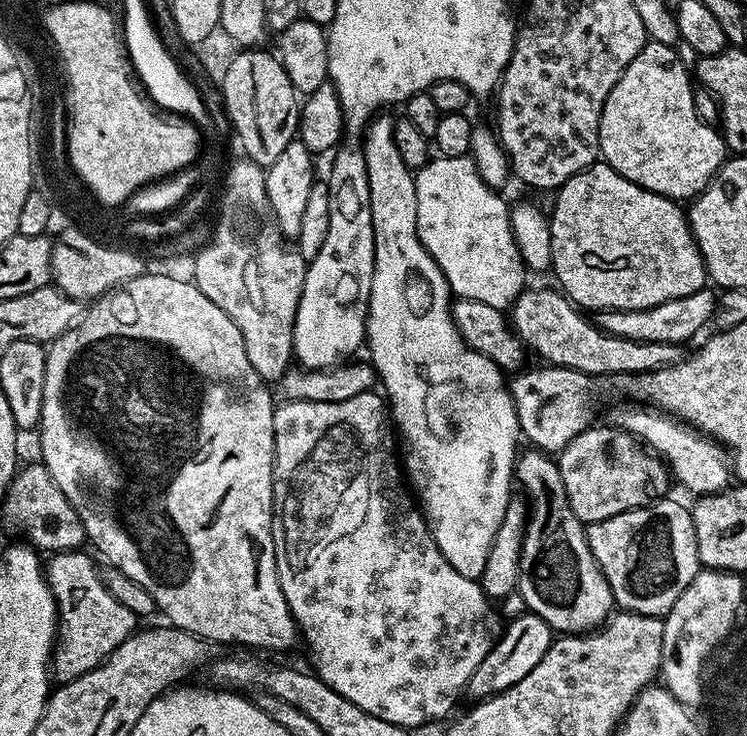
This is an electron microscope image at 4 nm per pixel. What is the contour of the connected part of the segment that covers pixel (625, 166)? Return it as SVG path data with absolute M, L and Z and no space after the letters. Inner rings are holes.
M655 42L645 44L634 62L626 66L614 90L610 90L606 106L602 106L600 156L603 163L622 174L622 178L654 194L668 196L674 201L688 202L699 196L701 190L716 177L716 171L724 165L726 149L723 135L700 117L692 84L694 85L693 77L689 69L676 57L673 45Z

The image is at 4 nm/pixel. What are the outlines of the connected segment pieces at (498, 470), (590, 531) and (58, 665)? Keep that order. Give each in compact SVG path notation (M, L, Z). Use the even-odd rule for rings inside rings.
M380 114L369 123L362 137L362 151L366 162L366 174L370 182L370 214L374 226L374 278L370 282L370 298L368 299L368 317L366 318L366 330L364 339L366 341L367 359L376 371L376 378L390 413L390 419L398 433L399 443L402 445L402 468L422 505L424 519L428 521L428 529L442 552L442 558L462 574L462 578L479 580L482 570L486 570L486 558L490 554L490 546L494 542L494 534L498 534L498 526L502 526L502 514L506 514L508 501L514 496L514 467L518 455L516 439L521 439L518 414L516 413L512 396L509 392L509 381L505 373L490 358L478 354L473 348L469 348L458 326L452 321L452 306L454 297L438 262L430 258L426 246L418 238L418 194L416 193L416 177L413 169L402 162L402 154L398 154L398 146L394 146L394 120L393 117Z
M661 498L614 518L587 525L588 545L610 582L612 599L623 611L667 616L682 590L702 570L691 511L676 500Z
M84 550L49 555L46 575L58 613L58 639L52 649L50 668L60 684L68 684L74 678L94 670L94 666L118 650L118 646L122 646L122 642L137 631L138 617L126 610L114 594L110 594L101 569L96 569L95 562Z

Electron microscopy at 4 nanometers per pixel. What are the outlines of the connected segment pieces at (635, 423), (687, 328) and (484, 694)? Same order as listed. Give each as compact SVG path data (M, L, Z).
M636 406L640 408L616 408L612 412L611 427L622 428L632 436L639 438L655 455L659 456L668 466L669 473L684 488L689 488L695 494L707 494L710 492L723 492L730 484L730 456L715 440L704 435L703 432L669 416L667 412L653 410L648 406Z
M701 290L694 294L686 294L682 298L674 298L670 302L662 302L658 306L650 306L642 310L606 310L595 313L594 323L604 332L614 334L618 338L634 338L634 342L670 342L681 346L691 336L696 336L705 327L709 327L716 309L715 291Z
M523 612L518 618L507 621L506 627L501 631L500 639L497 640L490 654L478 662L478 670L468 679L467 695L472 695L473 701L487 700L489 696L496 696L505 692L514 682L522 682L538 662L546 654L554 639L552 627L545 620L538 618L533 612Z

